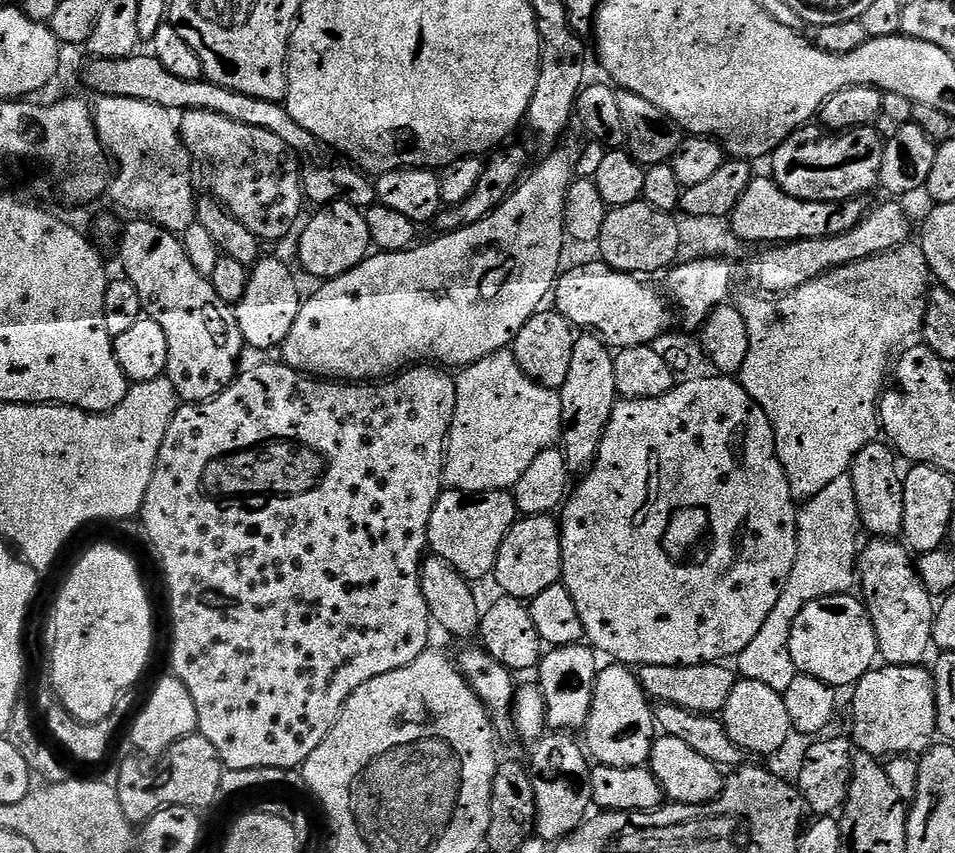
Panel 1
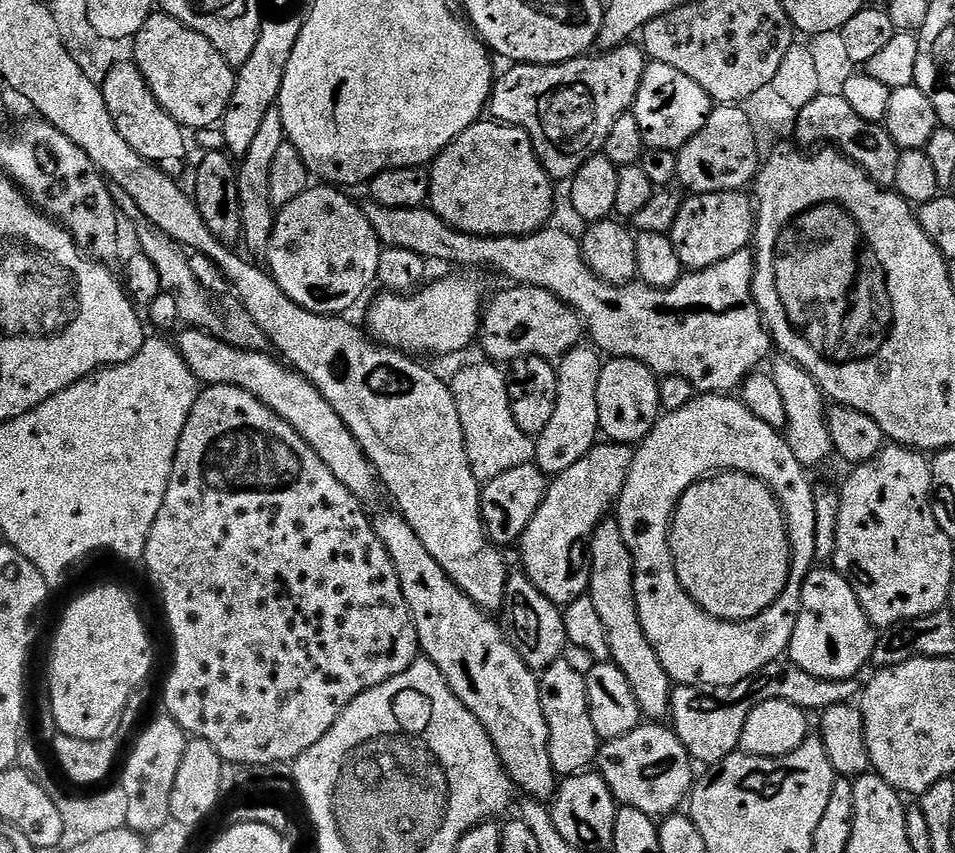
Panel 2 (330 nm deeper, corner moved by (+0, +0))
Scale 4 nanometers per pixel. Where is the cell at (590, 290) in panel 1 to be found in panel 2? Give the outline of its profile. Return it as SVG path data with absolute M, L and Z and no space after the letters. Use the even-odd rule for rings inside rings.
M508 286L505 292L500 292L496 297L491 297L490 303L483 309L482 323L478 333L478 344L484 347L484 352L489 361L511 362L520 360L524 356L540 356L543 360L559 361L572 348L581 347L585 339L586 329L579 314L566 302L562 302L550 290L530 288L527 286Z

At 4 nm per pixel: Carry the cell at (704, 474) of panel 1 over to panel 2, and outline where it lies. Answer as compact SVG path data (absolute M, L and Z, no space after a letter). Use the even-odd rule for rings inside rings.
M728 394L697 395L695 400L682 406L682 410L661 415L650 430L650 434L640 441L632 458L630 474L620 492L618 519L622 538L626 538L626 546L634 562L634 598L642 630L646 630L650 646L654 646L666 674L676 684L730 686L750 678L755 672L762 670L762 666L772 664L787 653L794 634L794 626L798 622L804 579L814 571L814 565L817 563L814 546L814 484L808 481L808 476L810 476L809 469L800 464L798 458L794 458L794 450L790 450L787 439L777 429L756 417L743 402ZM730 472L752 476L765 486L776 488L776 491L780 492L781 499L784 499L785 508L788 508L792 527L792 538L789 541L792 565L785 588L764 612L752 620L736 623L712 617L688 596L680 585L669 544L673 513L684 492L709 474Z

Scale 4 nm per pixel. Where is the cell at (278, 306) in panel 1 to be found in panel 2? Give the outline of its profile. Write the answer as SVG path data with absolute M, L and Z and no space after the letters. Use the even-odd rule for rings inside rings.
M279 107L271 108L250 150L246 150L246 154L238 164L238 202L242 202L242 230L244 231L242 240L245 245L248 243L253 257L260 256L256 258L267 257L270 238L276 225L277 209L273 208L270 202L270 166L274 163L278 149L285 143L282 114Z

